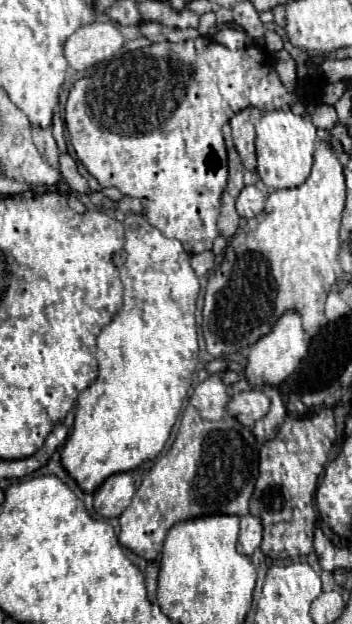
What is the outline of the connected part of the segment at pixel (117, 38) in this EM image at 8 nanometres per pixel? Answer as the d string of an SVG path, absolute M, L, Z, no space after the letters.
M95 21L75 31L67 39L63 53L71 69L83 71L101 61L109 61L123 45L125 37L111 21Z

